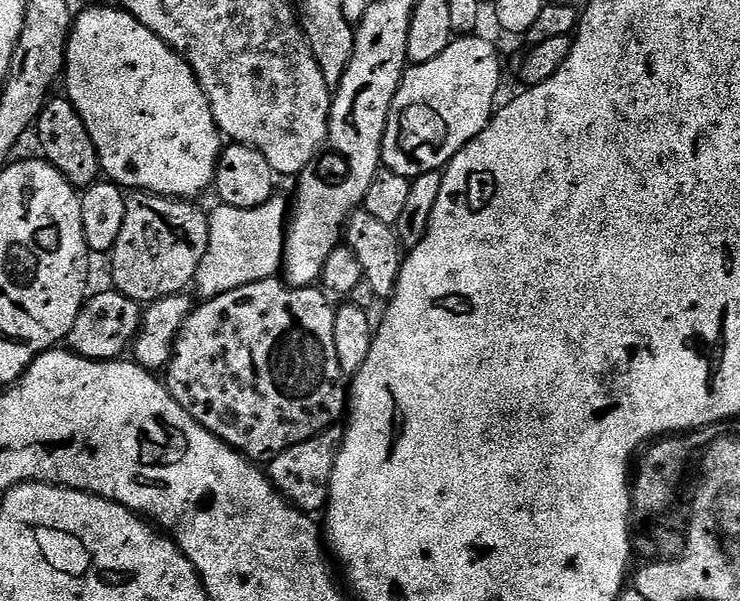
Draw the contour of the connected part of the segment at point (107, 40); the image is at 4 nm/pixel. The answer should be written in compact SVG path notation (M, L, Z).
M119 6L113 8L88 8L84 13L75 17L72 32L68 36L68 49L64 55L64 71L62 84L68 87L66 99L78 110L82 122L86 122L86 130L98 150L100 167L103 175L113 184L119 185L124 190L143 190L154 196L171 196L173 198L200 198L204 191L213 187L216 178L216 163L220 161L222 151L222 133L216 124L210 102L202 90L202 86L196 81L196 75L192 73L192 67L185 62L183 56L170 47L154 30L142 26L138 18L134 18L129 12Z

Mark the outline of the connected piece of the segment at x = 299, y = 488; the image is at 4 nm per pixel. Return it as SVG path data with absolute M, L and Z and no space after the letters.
M343 427L327 428L314 439L302 442L298 446L290 446L282 454L278 454L278 458L269 460L266 475L293 508L309 514L323 513L328 506L328 491L334 474L334 462L340 452L342 441L344 441Z

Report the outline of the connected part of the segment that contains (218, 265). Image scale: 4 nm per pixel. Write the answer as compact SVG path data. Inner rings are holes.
M279 198L253 208L220 204L216 209L211 209L208 217L210 242L196 271L195 291L200 291L204 300L212 300L218 294L238 290L238 286L273 279L284 262L284 233L289 212L289 201Z

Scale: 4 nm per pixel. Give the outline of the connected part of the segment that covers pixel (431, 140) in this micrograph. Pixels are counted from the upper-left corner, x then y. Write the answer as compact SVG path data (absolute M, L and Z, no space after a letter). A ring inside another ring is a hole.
M480 34L460 36L430 62L412 64L404 73L398 94L392 103L390 118L384 135L384 145L380 151L385 169L394 174L415 178L427 172L440 172L461 152L469 142L492 120L497 107L496 95L500 92L500 56L496 48Z

